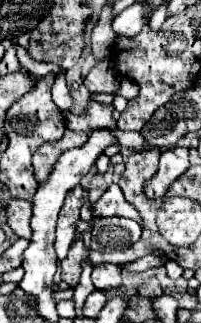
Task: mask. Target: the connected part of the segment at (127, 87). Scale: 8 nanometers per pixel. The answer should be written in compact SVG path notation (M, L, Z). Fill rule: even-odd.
M122 79L118 90L118 95L123 96L129 101L136 98L138 93L139 86L133 80L131 82L130 79Z

